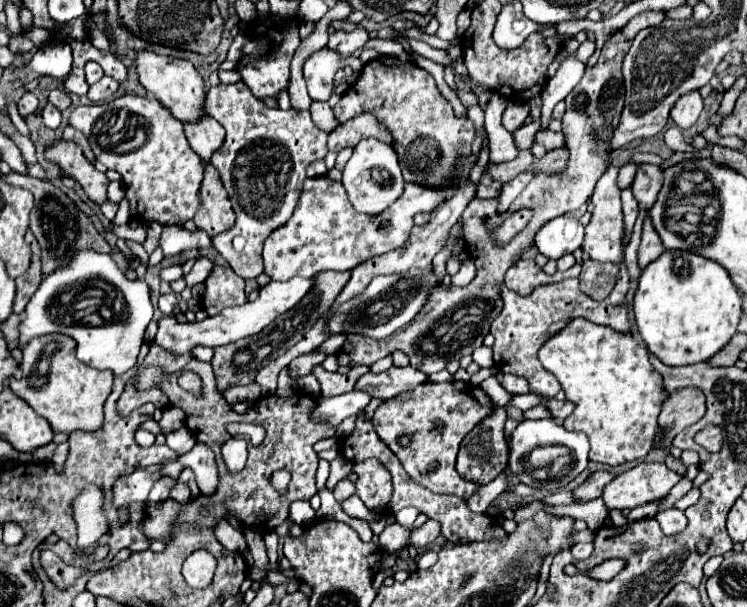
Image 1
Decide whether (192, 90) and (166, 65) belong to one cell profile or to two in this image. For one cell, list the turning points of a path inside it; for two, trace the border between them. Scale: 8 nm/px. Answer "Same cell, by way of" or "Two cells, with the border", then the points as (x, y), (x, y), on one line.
Same cell, by way of (185, 75)

